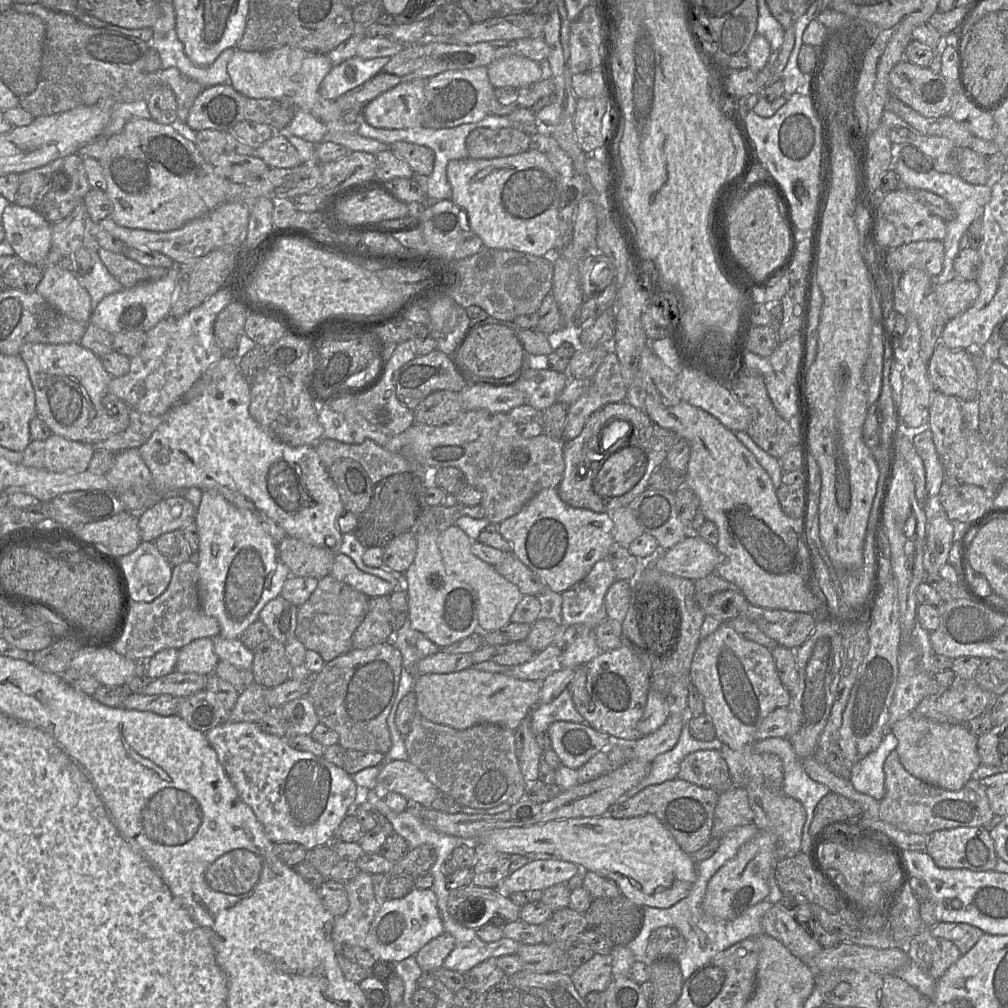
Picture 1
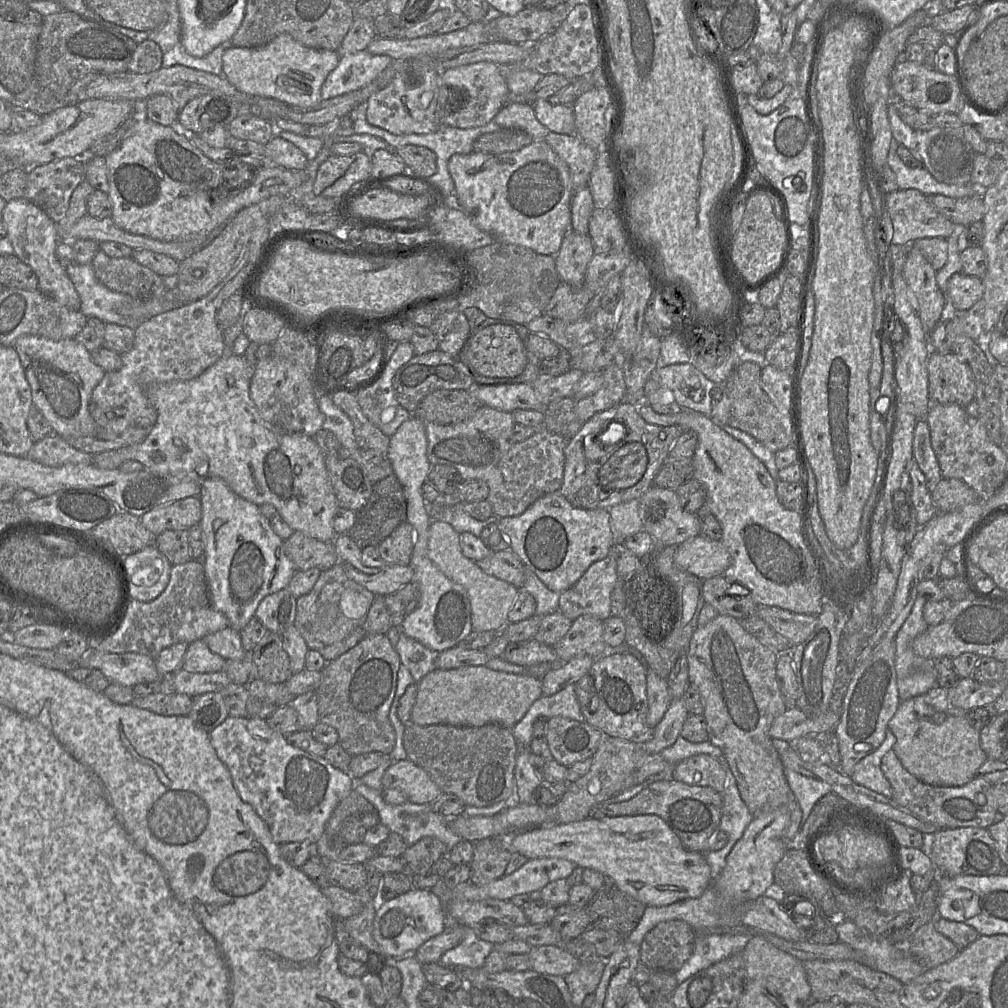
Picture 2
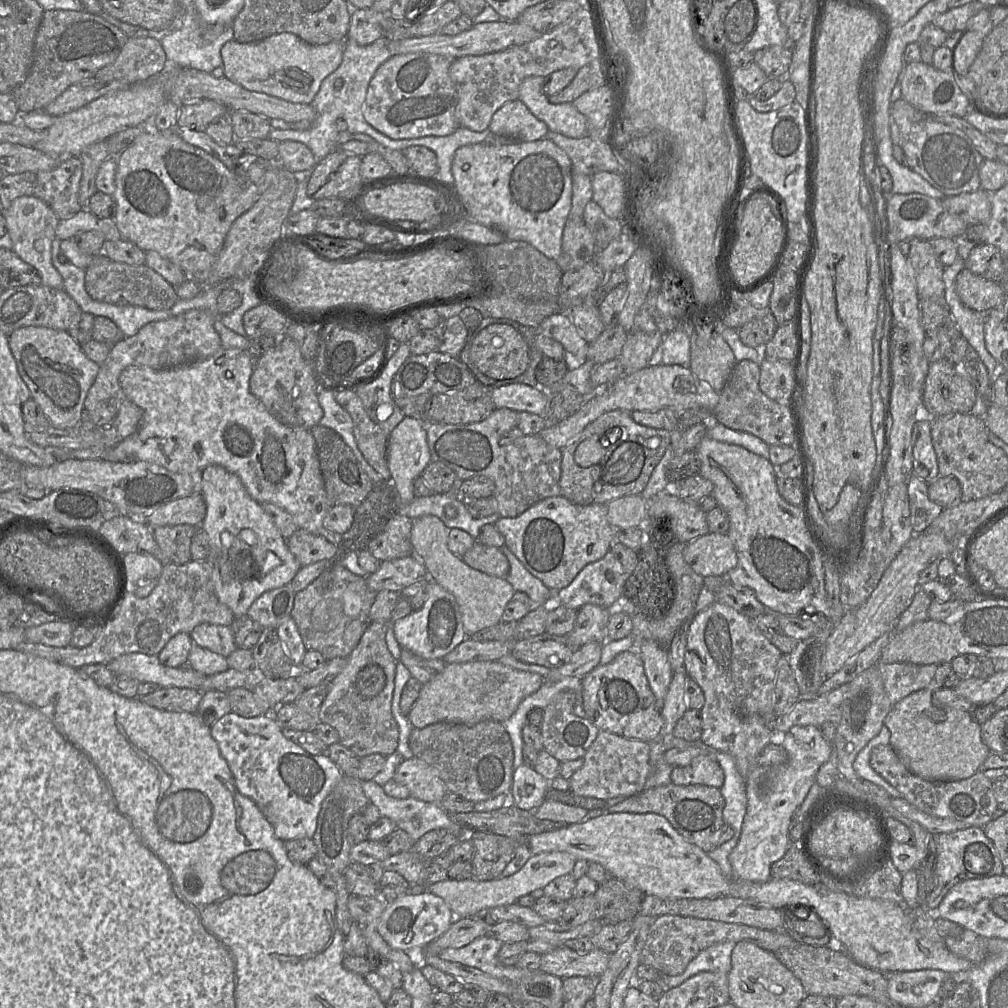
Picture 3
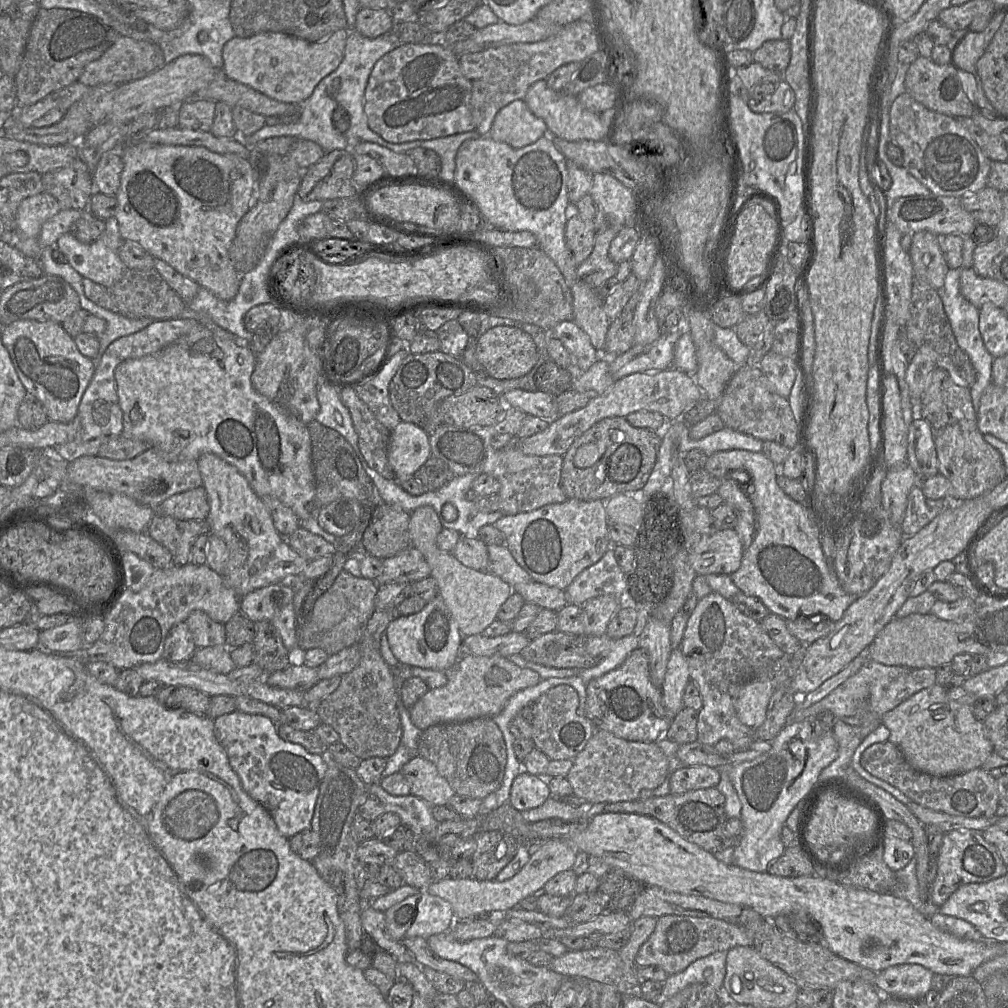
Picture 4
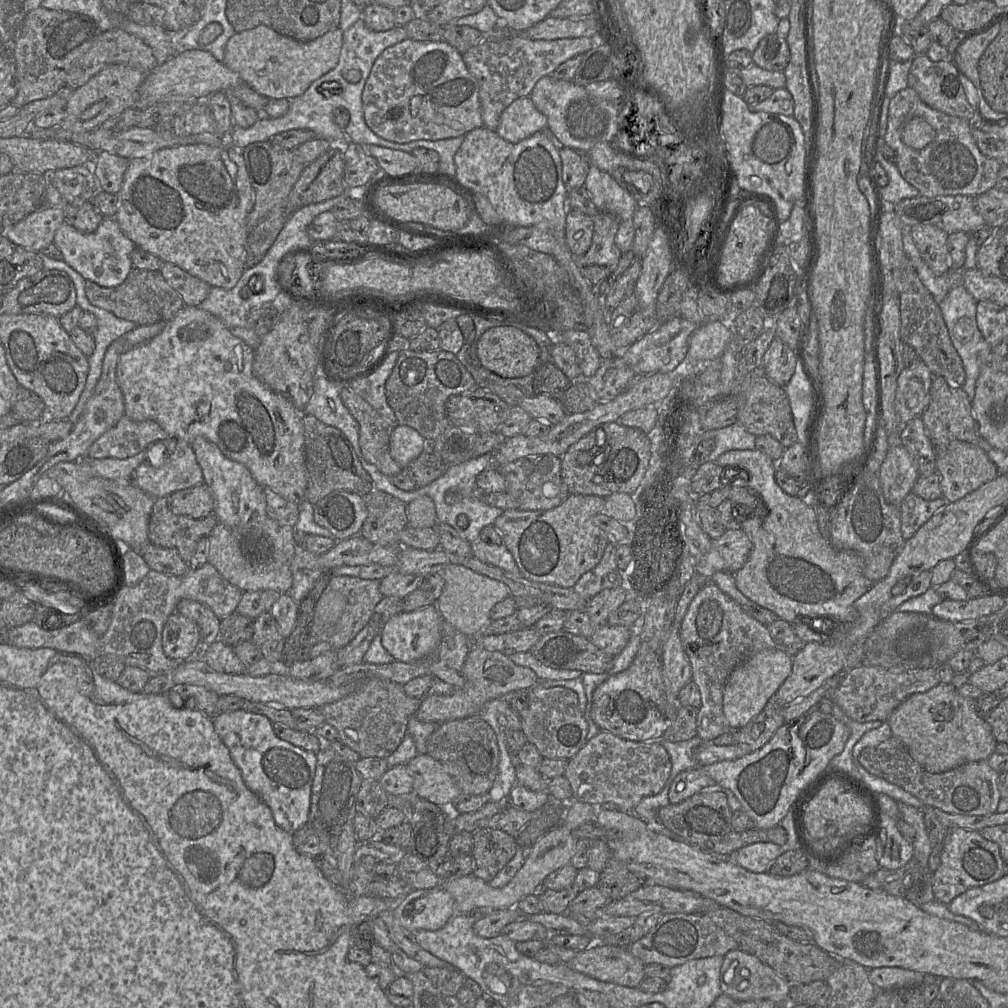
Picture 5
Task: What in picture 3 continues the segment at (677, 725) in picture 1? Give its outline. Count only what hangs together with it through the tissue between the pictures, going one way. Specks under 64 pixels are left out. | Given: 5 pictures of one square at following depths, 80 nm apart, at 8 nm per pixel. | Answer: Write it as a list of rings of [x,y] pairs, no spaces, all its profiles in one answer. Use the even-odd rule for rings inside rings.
[[[686,672],[673,673],[667,695],[661,709],[664,719],[662,735],[672,735],[673,729],[678,720],[689,709],[686,699],[686,683],[690,679]]]

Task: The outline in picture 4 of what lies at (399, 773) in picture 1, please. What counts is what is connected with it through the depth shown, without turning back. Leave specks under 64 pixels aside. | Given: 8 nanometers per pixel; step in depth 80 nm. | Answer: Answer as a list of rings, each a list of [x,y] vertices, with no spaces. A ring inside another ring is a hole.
[[[418,755],[407,762],[399,772],[408,781],[411,794],[431,806],[445,806],[455,795],[436,766]]]

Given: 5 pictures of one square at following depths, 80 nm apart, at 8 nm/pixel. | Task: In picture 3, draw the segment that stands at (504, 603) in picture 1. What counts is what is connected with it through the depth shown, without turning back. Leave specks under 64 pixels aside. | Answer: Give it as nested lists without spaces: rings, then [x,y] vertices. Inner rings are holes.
[[[425,515],[412,520],[411,543],[414,555],[424,564],[429,580],[454,596],[467,637],[503,623],[502,615],[505,607],[516,592],[512,585],[506,579],[490,576],[471,568],[461,557],[453,554],[448,548],[451,529],[438,517]]]

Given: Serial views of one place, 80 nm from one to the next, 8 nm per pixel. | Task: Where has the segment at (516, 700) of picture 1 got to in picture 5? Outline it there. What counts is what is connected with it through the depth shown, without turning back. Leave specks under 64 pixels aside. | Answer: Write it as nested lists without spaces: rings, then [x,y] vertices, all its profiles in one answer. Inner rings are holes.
[[[478,645],[472,646],[461,673],[465,679],[464,686],[457,688],[451,695],[426,695],[415,714],[417,719],[443,724],[472,717],[478,715],[488,702],[500,699],[510,692],[529,690],[539,682],[532,669],[515,664],[509,656],[501,652],[487,651]]]

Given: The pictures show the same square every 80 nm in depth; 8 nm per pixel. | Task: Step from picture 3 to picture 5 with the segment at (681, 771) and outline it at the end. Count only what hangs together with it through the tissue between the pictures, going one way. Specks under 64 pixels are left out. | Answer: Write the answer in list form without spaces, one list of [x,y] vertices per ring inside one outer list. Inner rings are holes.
[[[699,767],[680,772],[671,782],[668,793],[669,803],[677,804],[699,791],[718,790],[722,787],[703,773]]]

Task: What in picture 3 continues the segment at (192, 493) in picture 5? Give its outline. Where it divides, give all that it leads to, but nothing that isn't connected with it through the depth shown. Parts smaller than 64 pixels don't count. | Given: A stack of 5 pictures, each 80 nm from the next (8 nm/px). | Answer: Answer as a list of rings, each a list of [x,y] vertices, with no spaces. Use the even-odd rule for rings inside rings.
[[[195,494],[170,501],[145,518],[150,528],[188,524],[199,527],[206,516],[202,494]]]

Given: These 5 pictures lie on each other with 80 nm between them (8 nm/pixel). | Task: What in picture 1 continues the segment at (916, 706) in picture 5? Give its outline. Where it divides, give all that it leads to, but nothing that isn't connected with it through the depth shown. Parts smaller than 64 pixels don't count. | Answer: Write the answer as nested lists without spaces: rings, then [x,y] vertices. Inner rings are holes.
[[[915,711],[891,726],[898,739],[896,752],[905,770],[915,778],[945,790],[962,789],[981,765],[978,737],[962,724],[940,723]]]

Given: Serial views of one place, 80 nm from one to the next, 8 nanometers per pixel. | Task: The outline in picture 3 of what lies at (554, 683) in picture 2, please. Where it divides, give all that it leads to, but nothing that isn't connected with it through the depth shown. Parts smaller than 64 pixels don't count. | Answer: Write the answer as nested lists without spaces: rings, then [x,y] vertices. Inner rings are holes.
[[[592,642],[578,650],[573,659],[564,666],[552,669],[545,681],[557,682],[568,677],[583,678],[600,663],[603,644]]]

